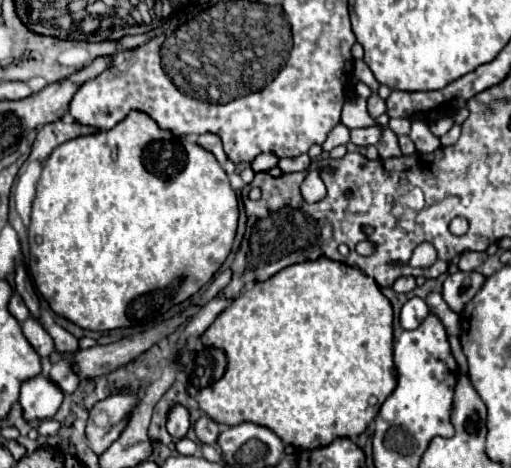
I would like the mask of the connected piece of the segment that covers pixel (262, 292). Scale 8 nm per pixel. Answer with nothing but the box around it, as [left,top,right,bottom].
[188,257,398,449]

